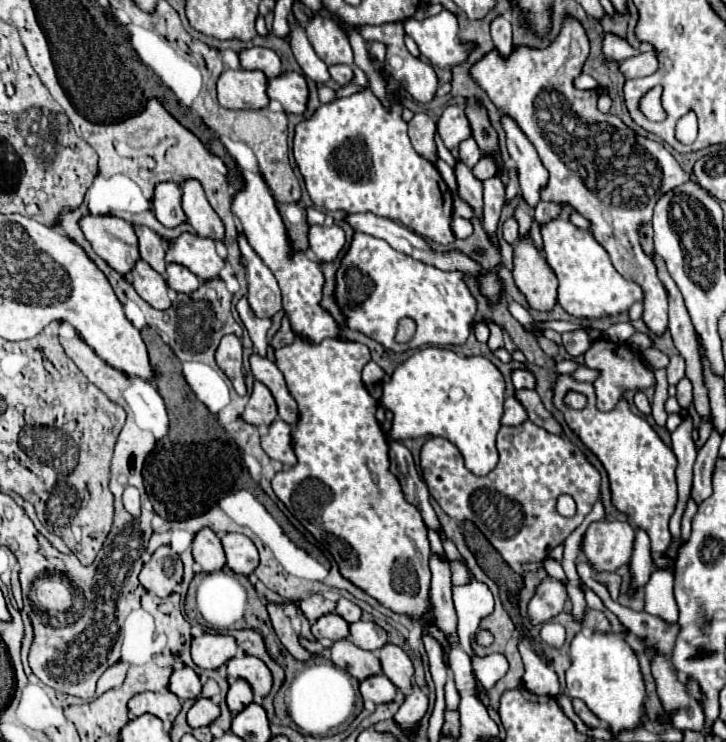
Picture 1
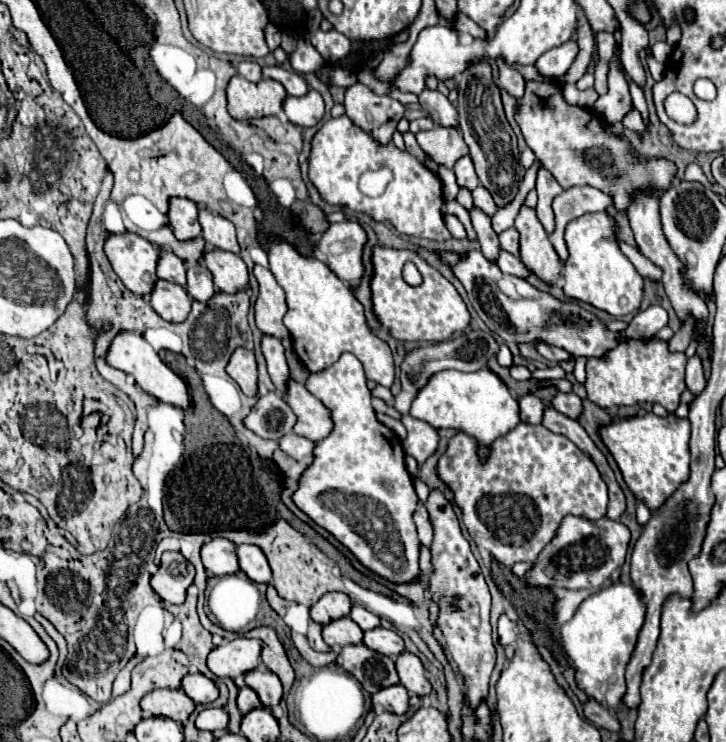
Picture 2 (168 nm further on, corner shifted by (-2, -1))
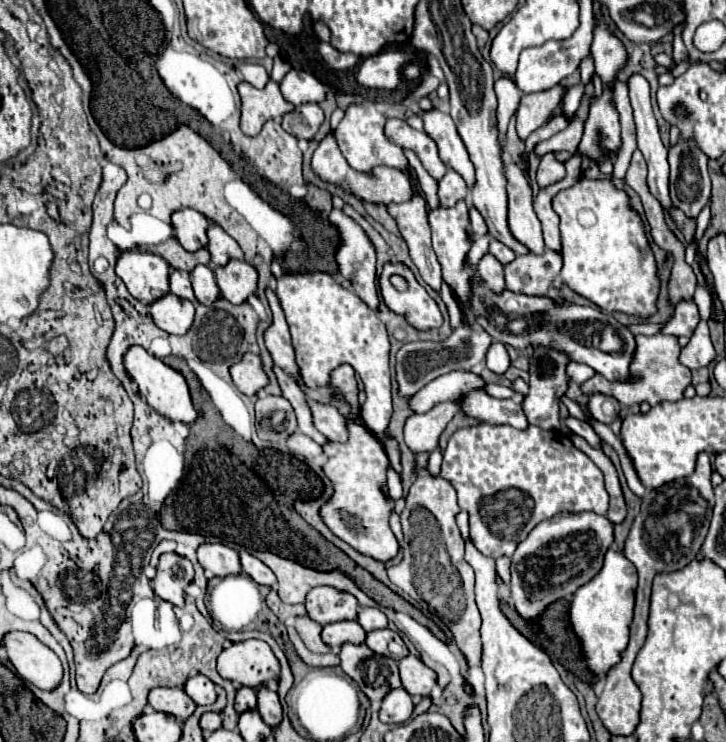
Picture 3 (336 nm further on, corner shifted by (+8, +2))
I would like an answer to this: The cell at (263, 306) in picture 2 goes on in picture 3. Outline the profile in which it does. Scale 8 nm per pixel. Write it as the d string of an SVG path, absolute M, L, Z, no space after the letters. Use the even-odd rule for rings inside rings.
M266 288L266 298L268 298L268 304L272 310L272 322L264 330L264 344L266 344L274 364L280 366L284 372L288 372L296 380L300 376L300 370L294 360L294 350L290 344L290 332L288 332L288 324L284 320L284 312L282 312L280 302L272 288Z

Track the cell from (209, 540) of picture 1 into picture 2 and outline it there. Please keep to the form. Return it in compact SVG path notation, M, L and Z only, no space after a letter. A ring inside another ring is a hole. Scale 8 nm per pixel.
M216 537L202 547L202 563L214 575L232 575L240 569L236 545L224 537Z

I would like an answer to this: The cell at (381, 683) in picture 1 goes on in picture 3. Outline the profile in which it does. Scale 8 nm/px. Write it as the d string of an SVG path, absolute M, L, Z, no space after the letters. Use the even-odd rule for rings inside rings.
M404 688L390 690L390 694L386 694L386 698L382 700L380 720L388 724L402 724L410 718L412 708L414 708L412 698Z

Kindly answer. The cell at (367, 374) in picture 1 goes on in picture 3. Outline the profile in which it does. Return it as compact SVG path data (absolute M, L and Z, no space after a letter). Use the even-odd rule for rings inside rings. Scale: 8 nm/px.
M284 272L284 274L276 276L276 294L280 298L280 304L286 314L286 322L290 326L292 346L294 346L296 362L298 362L304 384L308 388L326 386L330 370L342 362L348 362L364 382L366 402L362 404L362 418L376 436L384 436L384 432L390 424L390 416L392 416L390 368L388 368L390 342L386 336L386 326L378 320L376 312L370 310L342 278L336 278L334 274L328 274L328 272L304 272L304 274Z

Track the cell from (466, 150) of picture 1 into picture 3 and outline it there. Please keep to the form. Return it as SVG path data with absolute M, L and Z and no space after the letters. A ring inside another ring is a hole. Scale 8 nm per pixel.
M448 170L444 178L438 182L438 196L440 206L454 206L458 200L464 200L468 194L466 182L462 182L462 176L456 170Z

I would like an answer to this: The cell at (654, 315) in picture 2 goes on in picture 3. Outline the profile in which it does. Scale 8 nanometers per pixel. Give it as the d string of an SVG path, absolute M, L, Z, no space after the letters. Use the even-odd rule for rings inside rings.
M682 300L674 310L672 320L662 328L662 332L664 334L674 334L674 336L692 336L696 324L698 324L696 304Z

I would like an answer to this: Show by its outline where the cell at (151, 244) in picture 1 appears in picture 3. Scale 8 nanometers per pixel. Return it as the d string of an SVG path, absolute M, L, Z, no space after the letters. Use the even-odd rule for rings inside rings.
M172 270L170 272L170 292L176 294L176 296L180 296L180 298L188 298L194 304L198 304L196 298L194 298L194 292L192 292L190 278L188 278L186 272L180 272L180 270Z

